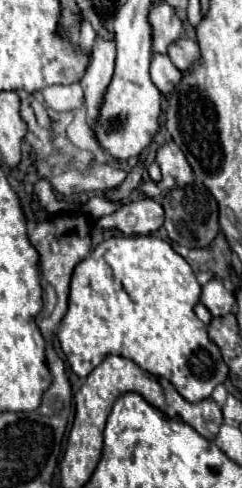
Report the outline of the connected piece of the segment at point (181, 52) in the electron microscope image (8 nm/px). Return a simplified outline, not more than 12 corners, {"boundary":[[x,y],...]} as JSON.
{"boundary":[[181,35],[167,47],[179,71],[199,59],[197,41]]}

